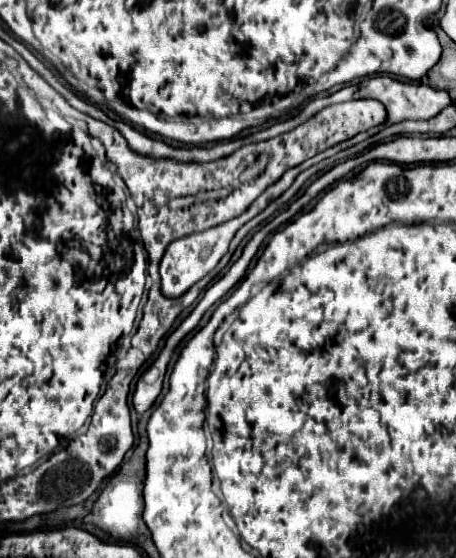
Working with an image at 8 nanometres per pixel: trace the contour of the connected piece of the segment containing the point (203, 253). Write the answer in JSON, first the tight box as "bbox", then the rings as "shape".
{"bbox":[161,239,231,297],"shape":[[[177,239],[173,241],[163,259],[161,259],[161,291],[165,297],[181,297],[191,285],[195,285],[199,279],[203,279],[227,253],[231,239]]]}

